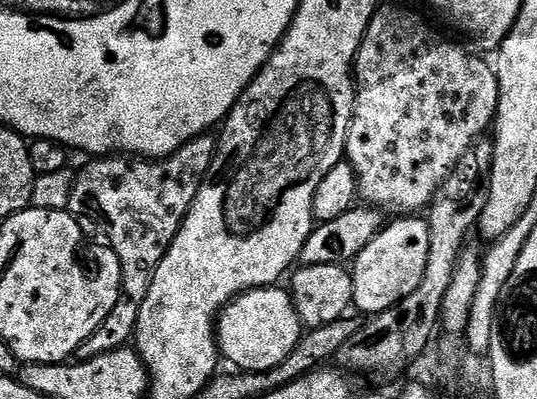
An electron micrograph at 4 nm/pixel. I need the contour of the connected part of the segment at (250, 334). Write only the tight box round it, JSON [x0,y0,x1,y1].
[216,287,304,373]

